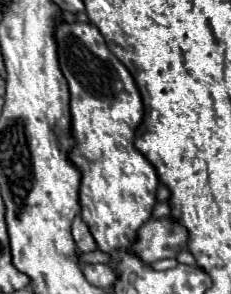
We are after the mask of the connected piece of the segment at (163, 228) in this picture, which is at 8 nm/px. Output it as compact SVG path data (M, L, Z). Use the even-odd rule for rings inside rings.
M151 218L137 230L137 236L131 242L129 250L145 264L151 264L163 258L175 258L175 254L185 248L185 244L187 230L183 226L171 218Z

